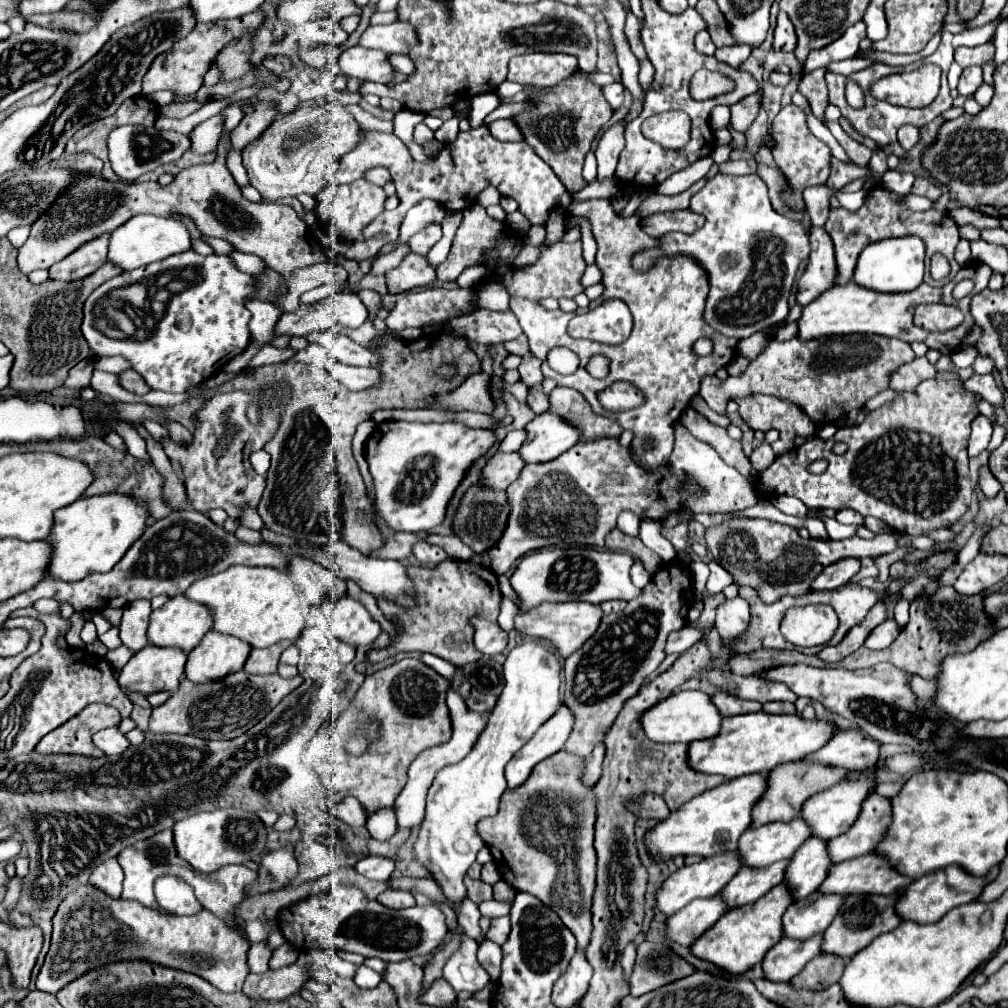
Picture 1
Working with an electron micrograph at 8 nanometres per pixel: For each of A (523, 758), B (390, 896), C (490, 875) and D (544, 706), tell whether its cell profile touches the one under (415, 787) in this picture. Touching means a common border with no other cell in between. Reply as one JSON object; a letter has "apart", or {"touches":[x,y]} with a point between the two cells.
{"A":"apart","B":"apart","C":"apart","D":{"touches":[453,764]}}

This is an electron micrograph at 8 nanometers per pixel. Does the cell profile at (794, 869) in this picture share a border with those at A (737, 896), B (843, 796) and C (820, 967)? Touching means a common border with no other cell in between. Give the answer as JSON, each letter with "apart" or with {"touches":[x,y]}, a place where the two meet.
{"A":{"touches":[784,870]},"B":{"touches":[818,838]},"C":"apart"}

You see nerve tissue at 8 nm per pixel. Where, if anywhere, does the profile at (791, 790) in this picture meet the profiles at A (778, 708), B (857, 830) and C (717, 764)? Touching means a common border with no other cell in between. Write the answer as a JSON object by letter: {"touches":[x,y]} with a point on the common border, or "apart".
{"A":"apart","B":"apart","C":{"touches":[781,764]}}

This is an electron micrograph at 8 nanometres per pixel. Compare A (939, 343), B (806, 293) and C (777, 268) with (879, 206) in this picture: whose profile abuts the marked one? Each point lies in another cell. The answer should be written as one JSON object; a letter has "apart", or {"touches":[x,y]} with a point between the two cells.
{"A":{"touches":[944,283]},"B":{"touches":[833,253]},"C":"apart"}

